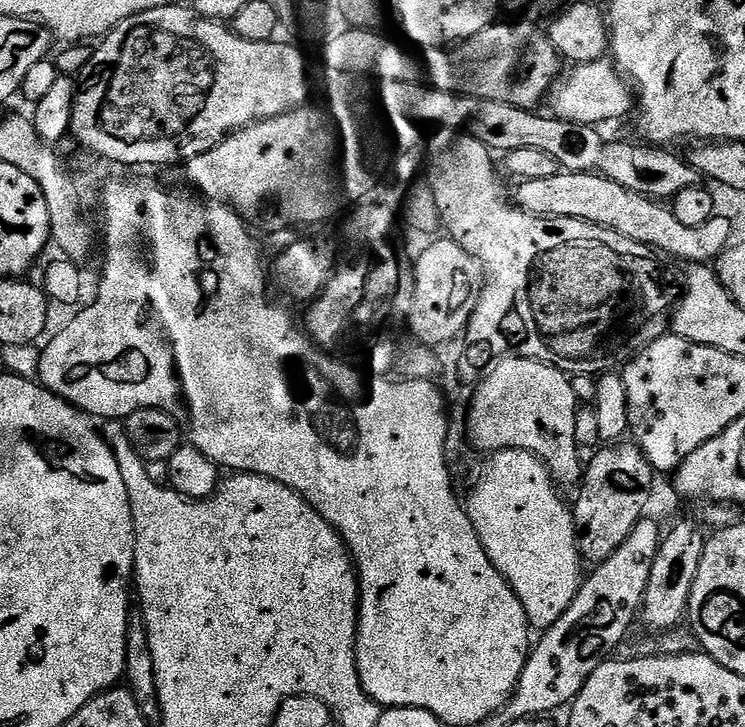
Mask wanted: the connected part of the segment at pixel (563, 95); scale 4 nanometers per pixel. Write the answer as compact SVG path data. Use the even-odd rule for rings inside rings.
M605 58L593 64L578 64L571 71L572 73L568 77L565 75L550 93L550 112L555 119L571 124L601 126L600 124L606 123L607 120L620 120L631 112L633 115L633 89L611 59Z

